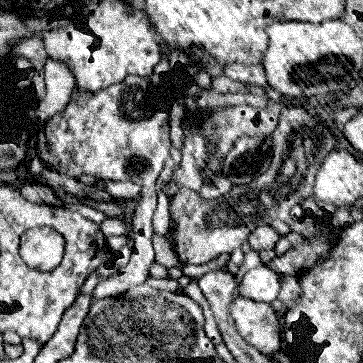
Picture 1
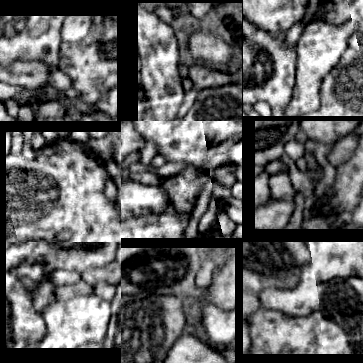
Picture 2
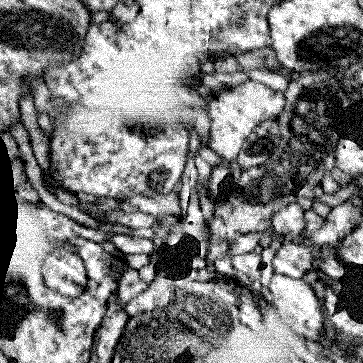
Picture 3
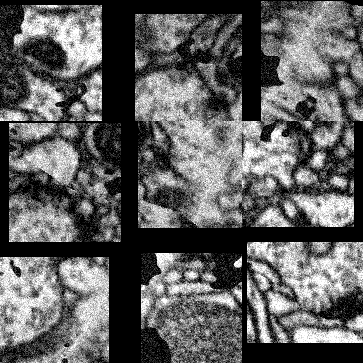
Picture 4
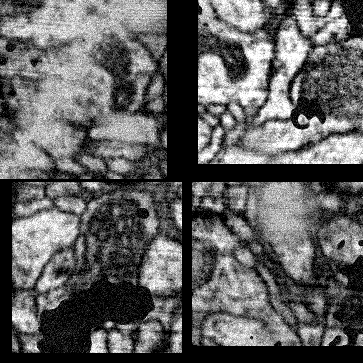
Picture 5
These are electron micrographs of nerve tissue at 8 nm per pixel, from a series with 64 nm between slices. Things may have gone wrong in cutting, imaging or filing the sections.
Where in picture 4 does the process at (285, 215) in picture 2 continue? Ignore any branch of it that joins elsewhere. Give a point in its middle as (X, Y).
(78, 274)

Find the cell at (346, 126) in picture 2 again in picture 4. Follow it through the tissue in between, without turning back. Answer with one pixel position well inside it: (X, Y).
(51, 165)

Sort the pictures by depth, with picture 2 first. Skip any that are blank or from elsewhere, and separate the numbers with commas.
2, 5, 3, 1, 4

